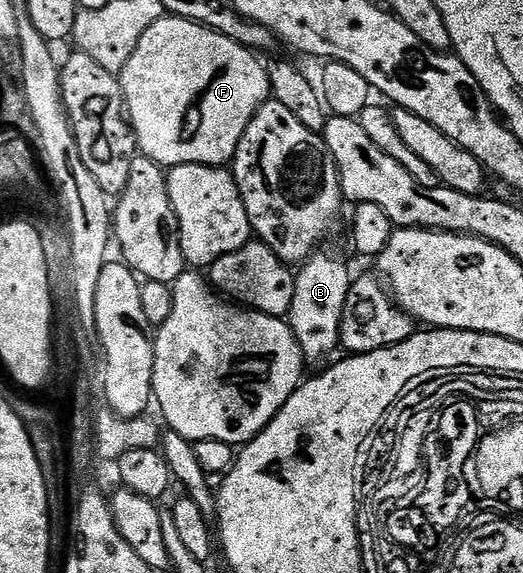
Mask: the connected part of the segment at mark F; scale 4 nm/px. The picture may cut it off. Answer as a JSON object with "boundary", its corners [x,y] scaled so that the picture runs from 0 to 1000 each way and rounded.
{"boundary":[[[317,28],[306,31],[266,70],[266,77],[243,105],[239,117],[228,126],[228,141],[231,145],[231,166],[239,169],[239,197],[247,208],[249,222],[254,229],[254,243],[262,248],[262,260],[275,274],[300,283],[312,293],[329,293],[333,290],[421,290],[444,284],[457,244],[480,213],[488,195],[497,185],[516,176],[518,166],[514,148],[511,147],[511,126],[505,113],[495,106],[493,96],[478,87],[474,80],[461,80],[449,70],[426,63],[419,54],[407,52],[402,45],[390,45],[379,38],[367,38],[356,31],[335,31]]]}

